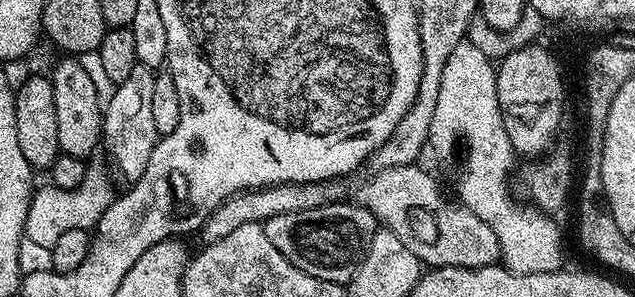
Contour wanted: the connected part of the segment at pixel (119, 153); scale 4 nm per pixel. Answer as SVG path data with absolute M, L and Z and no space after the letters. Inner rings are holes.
M136 66L127 79L114 87L114 92L102 115L102 145L114 166L127 182L136 181L146 171L147 163L154 150L158 133L152 119L152 93L155 92L154 71L146 66Z

